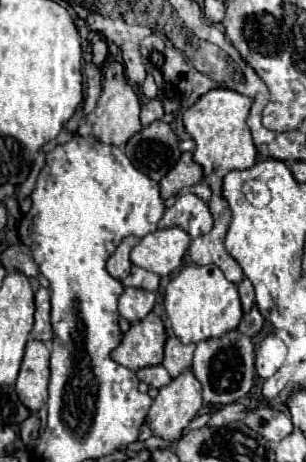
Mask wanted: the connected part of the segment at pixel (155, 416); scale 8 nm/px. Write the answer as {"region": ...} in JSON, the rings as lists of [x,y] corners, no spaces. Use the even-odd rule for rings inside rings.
{"region":[[[189,367],[169,385],[159,389],[159,395],[149,409],[147,423],[155,435],[167,441],[177,441],[181,437],[181,431],[201,409],[201,405],[201,383]]]}

